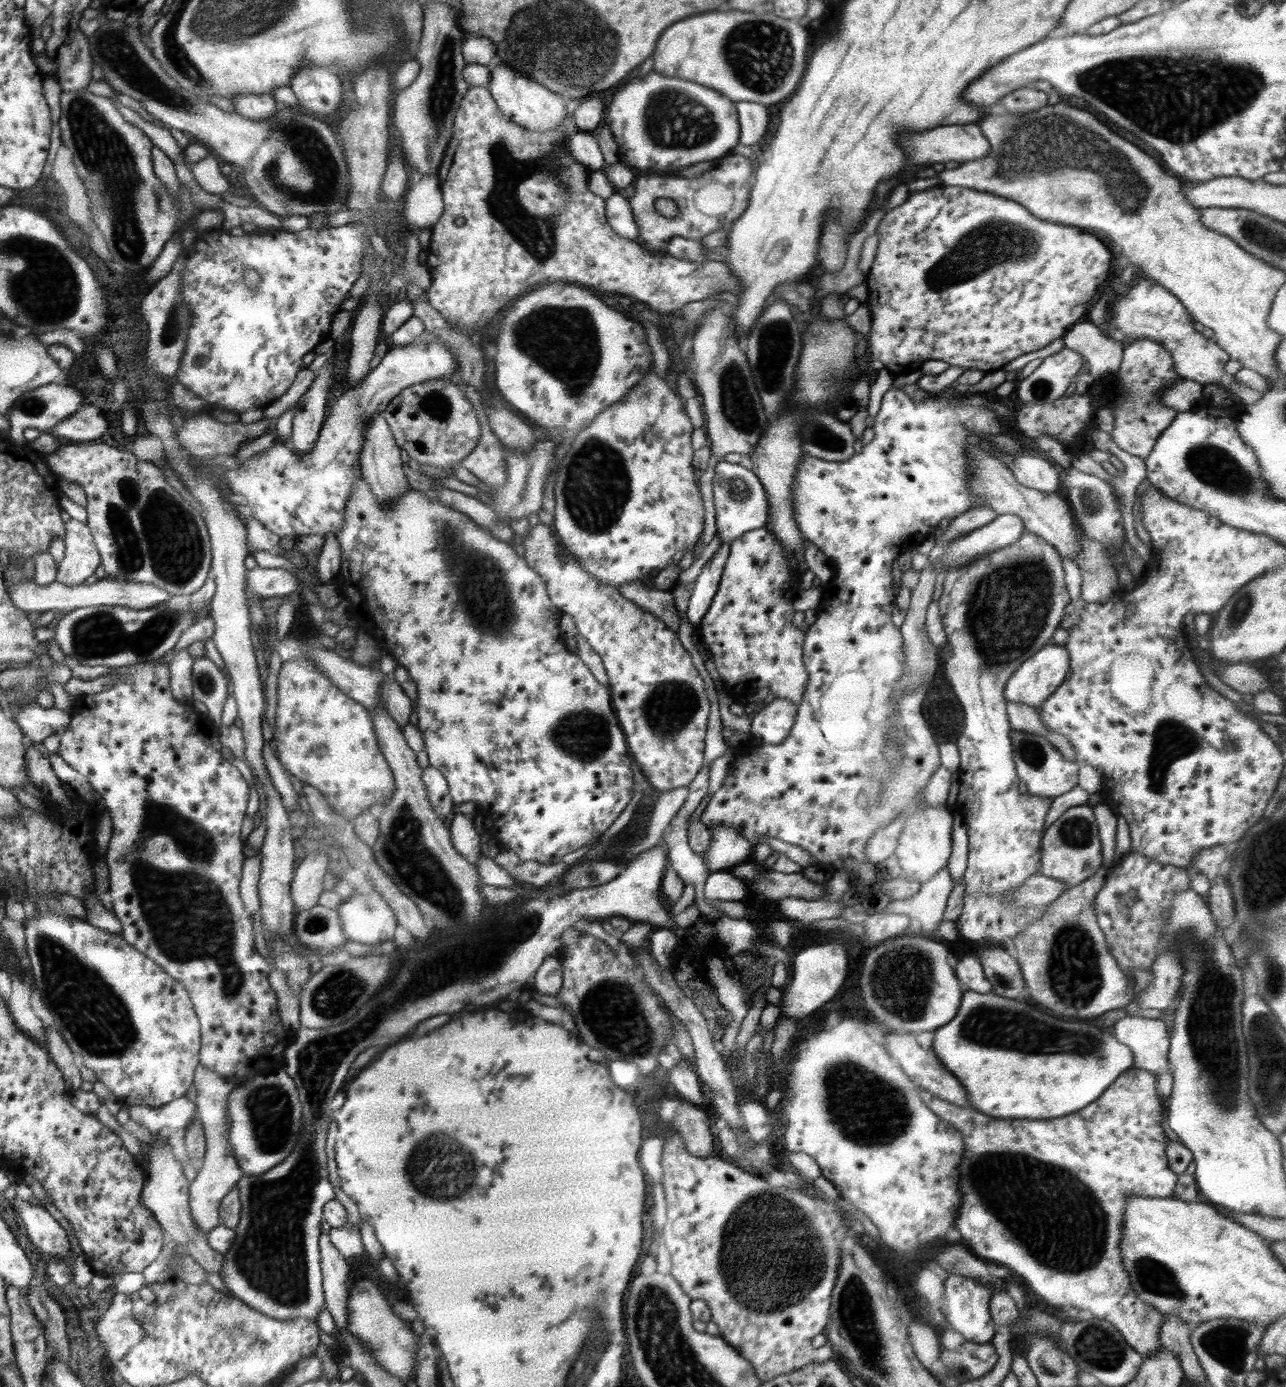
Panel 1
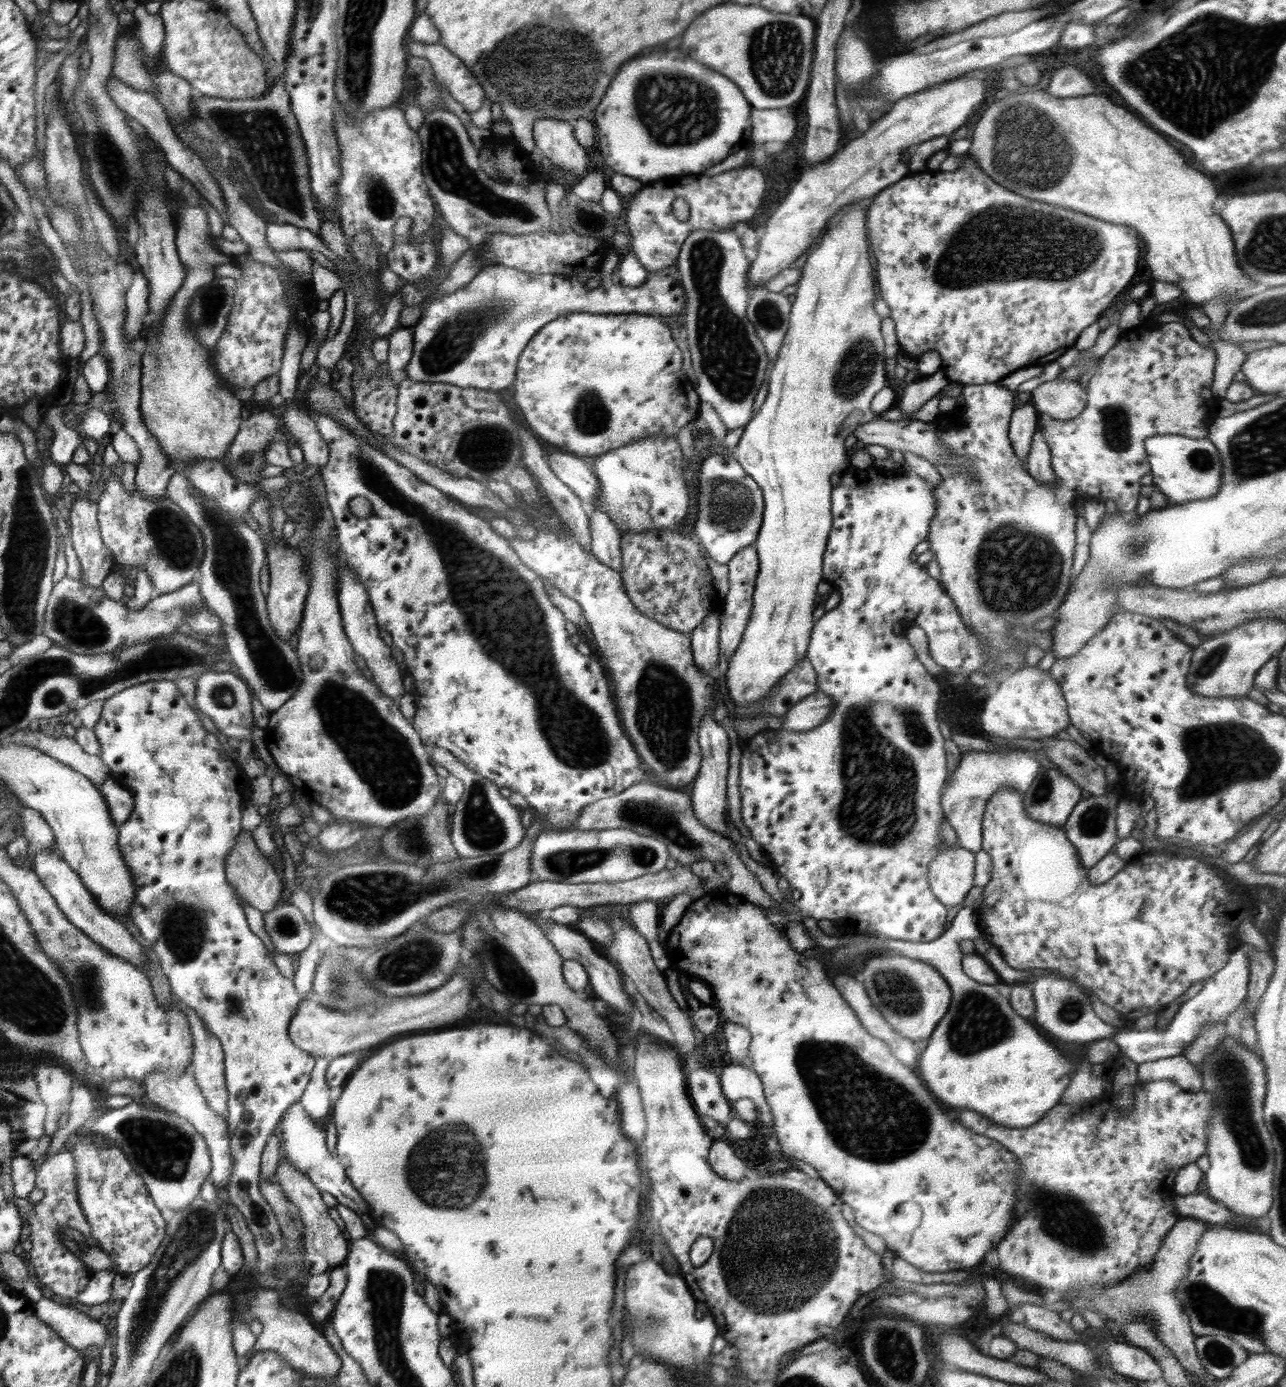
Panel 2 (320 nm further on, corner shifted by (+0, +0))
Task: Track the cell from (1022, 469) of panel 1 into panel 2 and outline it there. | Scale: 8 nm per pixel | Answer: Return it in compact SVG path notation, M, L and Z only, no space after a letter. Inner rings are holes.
M1032 404L1014 409L1009 426L1009 440L1016 456L1024 462L1031 449L1034 433L1039 429L1037 410Z

